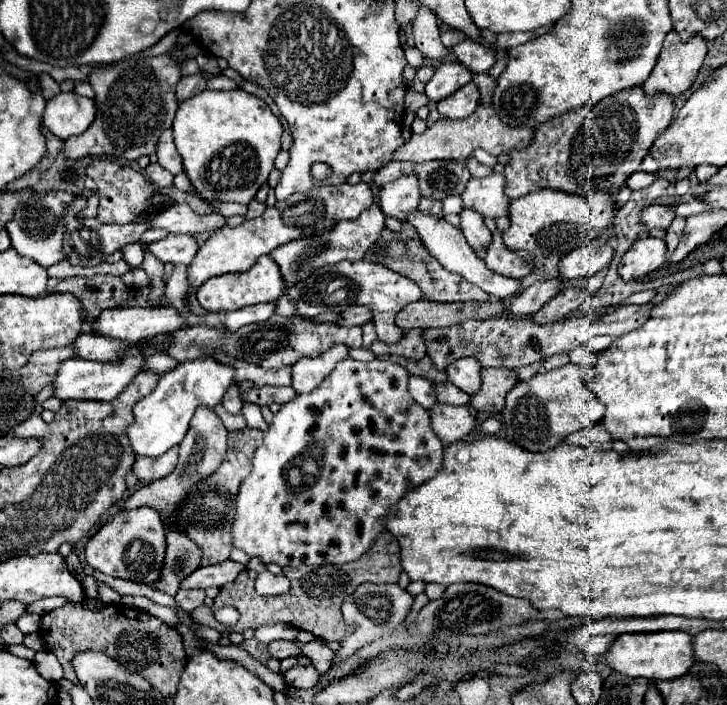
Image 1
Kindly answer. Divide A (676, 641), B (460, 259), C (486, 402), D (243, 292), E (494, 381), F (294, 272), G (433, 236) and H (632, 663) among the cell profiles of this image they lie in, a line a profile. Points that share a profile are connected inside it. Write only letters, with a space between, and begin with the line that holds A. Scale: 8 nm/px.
A H
B G
C E
D
F

